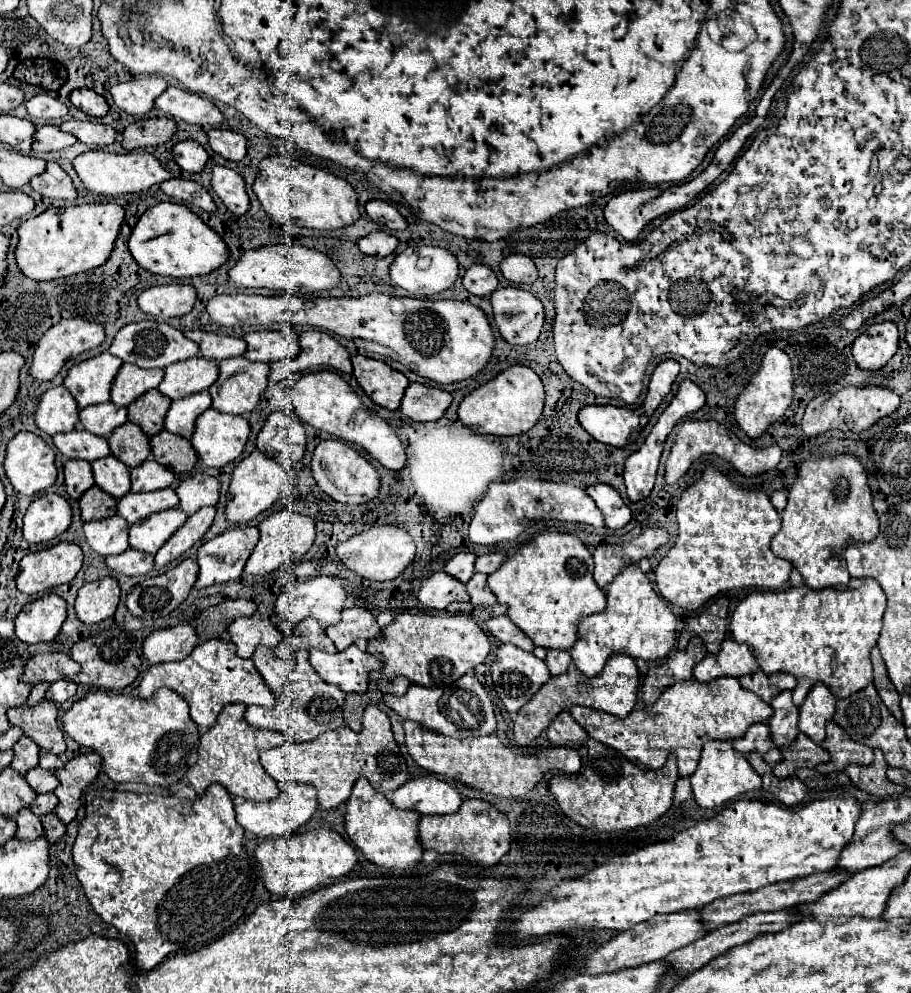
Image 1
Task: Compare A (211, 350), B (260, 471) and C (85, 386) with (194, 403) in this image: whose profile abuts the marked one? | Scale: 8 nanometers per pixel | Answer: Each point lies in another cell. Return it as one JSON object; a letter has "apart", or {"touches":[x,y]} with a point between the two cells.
{"A":"apart","B":"apart","C":"apart"}

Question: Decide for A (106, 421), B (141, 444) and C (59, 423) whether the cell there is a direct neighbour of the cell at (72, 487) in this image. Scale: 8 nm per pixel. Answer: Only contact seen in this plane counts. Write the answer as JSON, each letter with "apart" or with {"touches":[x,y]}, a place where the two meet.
{"A":"apart","B":"apart","C":"apart"}

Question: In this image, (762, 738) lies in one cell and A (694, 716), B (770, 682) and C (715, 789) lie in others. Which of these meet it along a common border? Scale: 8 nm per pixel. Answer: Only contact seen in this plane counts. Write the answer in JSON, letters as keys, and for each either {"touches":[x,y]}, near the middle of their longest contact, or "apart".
{"A":{"touches":[747,729]},"B":"apart","C":{"touches":[735,749]}}

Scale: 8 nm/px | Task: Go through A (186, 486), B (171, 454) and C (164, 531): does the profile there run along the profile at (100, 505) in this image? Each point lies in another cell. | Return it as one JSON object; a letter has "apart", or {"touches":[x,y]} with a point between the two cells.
{"A":"apart","B":"apart","C":"apart"}

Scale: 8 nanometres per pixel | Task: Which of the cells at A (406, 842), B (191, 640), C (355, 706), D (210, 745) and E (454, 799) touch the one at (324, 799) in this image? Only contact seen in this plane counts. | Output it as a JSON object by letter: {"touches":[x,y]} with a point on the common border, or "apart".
{"A":{"touches":[369,784]},"B":"apart","C":{"touches":[361,725]},"D":{"touches":[261,763]},"E":{"touches":[400,786]}}

